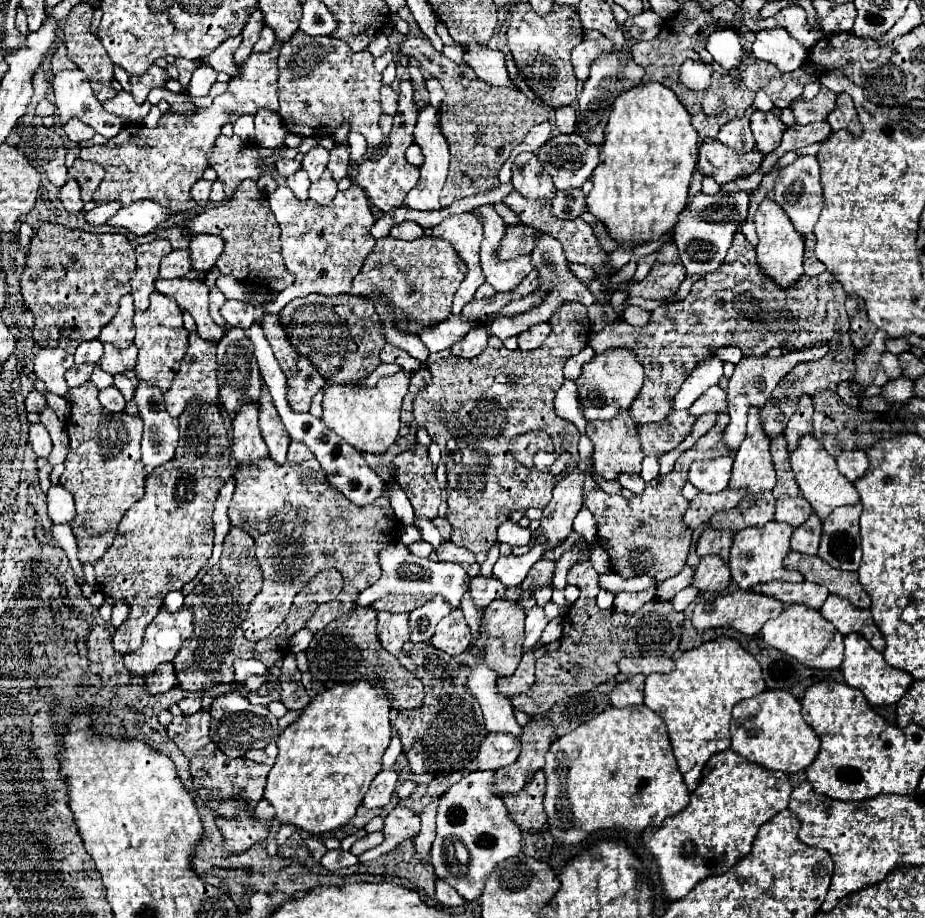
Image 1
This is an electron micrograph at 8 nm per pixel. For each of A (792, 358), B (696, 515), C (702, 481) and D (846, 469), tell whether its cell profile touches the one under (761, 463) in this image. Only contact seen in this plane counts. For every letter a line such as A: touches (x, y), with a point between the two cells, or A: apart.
A: touches (745, 425)
B: touches (737, 489)
C: touches (731, 470)
D: apart

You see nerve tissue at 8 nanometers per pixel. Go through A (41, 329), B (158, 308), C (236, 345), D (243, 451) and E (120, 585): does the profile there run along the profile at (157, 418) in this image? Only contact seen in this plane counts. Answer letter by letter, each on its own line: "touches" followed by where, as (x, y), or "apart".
A: apart
B: touches (153, 384)
C: apart
D: apart
E: touches (179, 434)

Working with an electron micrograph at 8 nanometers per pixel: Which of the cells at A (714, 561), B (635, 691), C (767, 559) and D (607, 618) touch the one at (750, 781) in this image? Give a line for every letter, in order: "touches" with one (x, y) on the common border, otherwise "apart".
A: apart
B: apart
C: apart
D: apart

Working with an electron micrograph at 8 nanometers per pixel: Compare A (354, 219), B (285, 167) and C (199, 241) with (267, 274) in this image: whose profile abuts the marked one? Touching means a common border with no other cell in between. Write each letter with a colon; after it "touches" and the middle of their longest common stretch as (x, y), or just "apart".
A: touches (280, 245)
B: apart
C: touches (216, 235)

